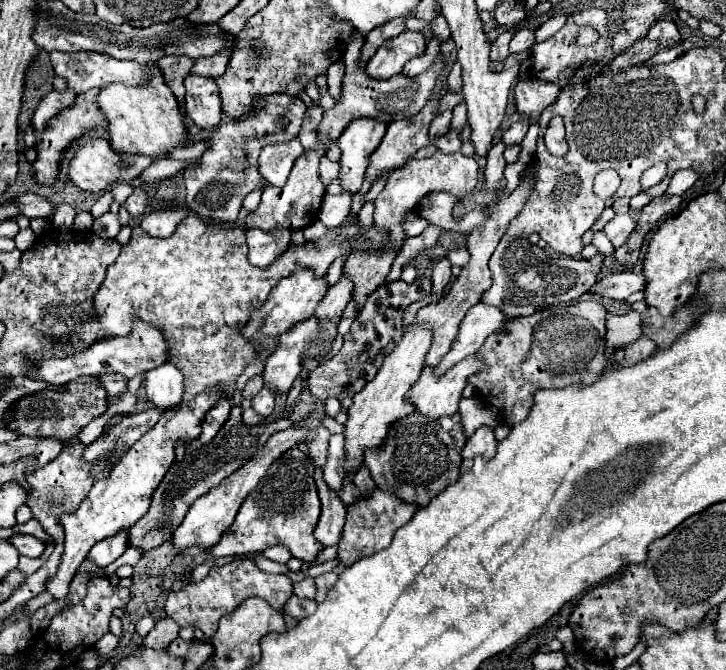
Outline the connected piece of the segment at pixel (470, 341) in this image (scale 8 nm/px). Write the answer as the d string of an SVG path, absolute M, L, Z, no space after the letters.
M482 302L474 304L468 310L468 314L464 316L464 320L458 328L458 336L452 342L448 354L434 368L434 374L444 374L454 364L464 360L468 354L476 354L480 350L480 346L484 344L484 340L492 332L500 330L500 326L504 326L504 322L506 322L506 316L500 310L496 310L494 306L488 306Z

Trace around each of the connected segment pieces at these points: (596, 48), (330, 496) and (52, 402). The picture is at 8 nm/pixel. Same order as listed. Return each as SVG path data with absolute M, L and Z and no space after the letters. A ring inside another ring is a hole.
M592 8L592 10L580 10L572 16L568 16L566 24L548 40L544 40L542 44L534 44L532 46L532 58L536 60L534 64L534 70L532 70L532 76L534 78L544 78L548 82L554 82L556 80L556 74L560 74L560 70L566 70L568 66L586 66L590 60L600 60L606 52L606 48L610 46L610 32L608 32L608 14L600 8ZM582 26L592 26L598 34L600 34L600 40L592 46L578 46L576 44L576 36L578 36L578 30Z
M318 466L314 470L314 480L316 480L318 496L322 502L322 516L320 516L320 522L314 530L314 534L316 534L318 542L322 542L324 546L332 546L332 544L340 542L342 526L344 526L344 518L346 518L346 506L338 498L338 494L334 490L330 490L330 486L324 482Z
M84 376L66 384L62 392L44 390L40 394L22 398L20 402L16 402L6 426L10 430L20 430L24 436L40 436L40 438L52 436L52 438L70 440L78 436L88 422L102 416L106 410L108 410L108 394L100 384L100 378Z

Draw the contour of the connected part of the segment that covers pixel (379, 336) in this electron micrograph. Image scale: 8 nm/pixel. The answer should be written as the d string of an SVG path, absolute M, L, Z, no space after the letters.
M418 276L412 284L406 284L404 280L396 280L372 292L372 298L368 298L368 302L364 304L364 310L354 320L352 332L344 338L342 350L330 360L318 364L310 372L308 388L312 396L326 400L328 396L340 396L340 394L348 394L348 392L356 392L364 388L364 382L376 376L376 370L382 366L386 358L386 352L390 354L394 346L400 342L404 334L404 328L402 328L404 308L408 308L408 304L416 300L426 298L430 294L430 288L432 288L432 280L428 276Z

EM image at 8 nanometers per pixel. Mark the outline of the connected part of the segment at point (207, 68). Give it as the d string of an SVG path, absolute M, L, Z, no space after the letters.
M220 52L212 58L200 58L191 69L192 74L204 76L206 78L220 78L228 66L228 52Z

